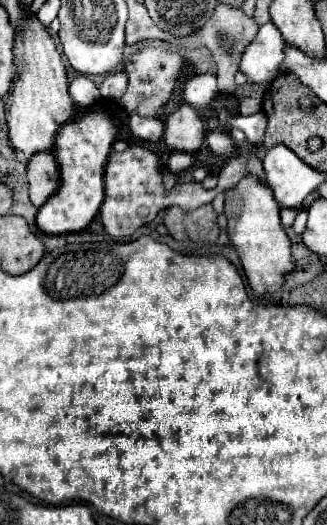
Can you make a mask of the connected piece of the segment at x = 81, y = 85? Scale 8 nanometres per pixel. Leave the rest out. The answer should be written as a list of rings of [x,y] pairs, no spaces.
[[[87,76],[73,78],[71,84],[69,84],[69,92],[71,92],[73,100],[77,102],[77,106],[81,106],[81,108],[91,106],[95,100],[101,98],[97,84],[91,78],[87,78]]]

